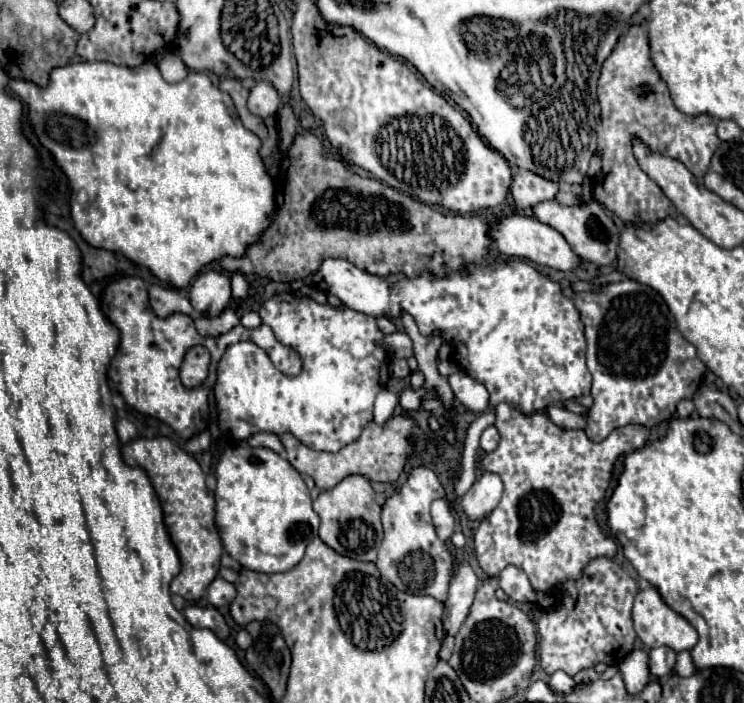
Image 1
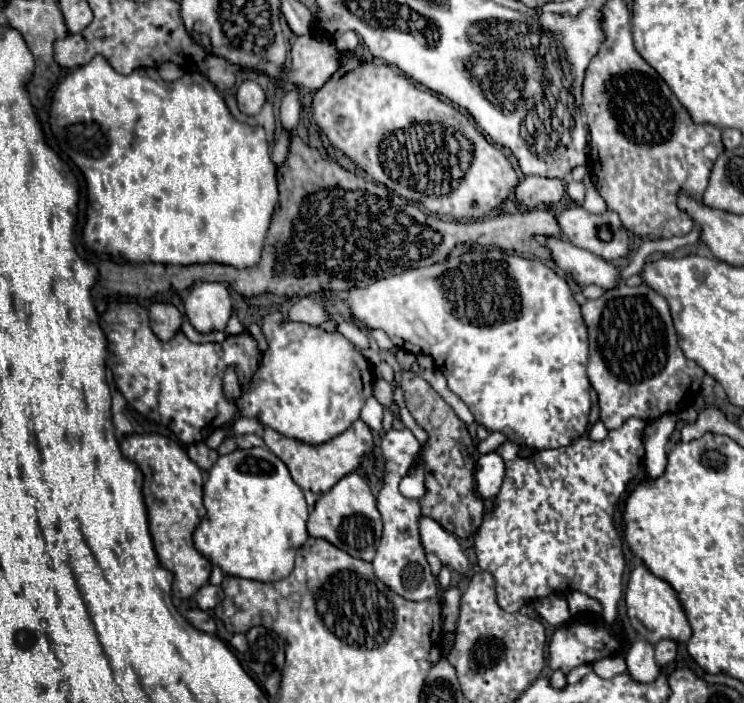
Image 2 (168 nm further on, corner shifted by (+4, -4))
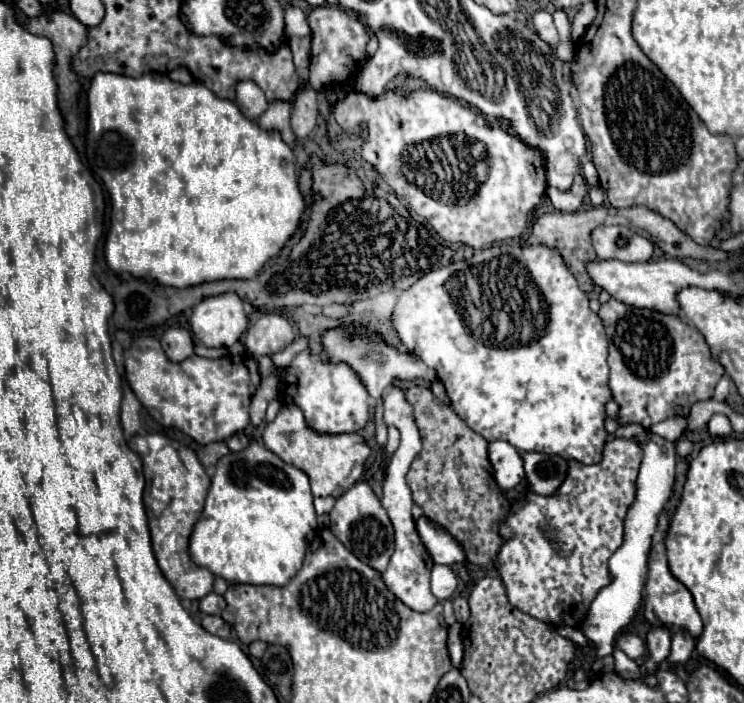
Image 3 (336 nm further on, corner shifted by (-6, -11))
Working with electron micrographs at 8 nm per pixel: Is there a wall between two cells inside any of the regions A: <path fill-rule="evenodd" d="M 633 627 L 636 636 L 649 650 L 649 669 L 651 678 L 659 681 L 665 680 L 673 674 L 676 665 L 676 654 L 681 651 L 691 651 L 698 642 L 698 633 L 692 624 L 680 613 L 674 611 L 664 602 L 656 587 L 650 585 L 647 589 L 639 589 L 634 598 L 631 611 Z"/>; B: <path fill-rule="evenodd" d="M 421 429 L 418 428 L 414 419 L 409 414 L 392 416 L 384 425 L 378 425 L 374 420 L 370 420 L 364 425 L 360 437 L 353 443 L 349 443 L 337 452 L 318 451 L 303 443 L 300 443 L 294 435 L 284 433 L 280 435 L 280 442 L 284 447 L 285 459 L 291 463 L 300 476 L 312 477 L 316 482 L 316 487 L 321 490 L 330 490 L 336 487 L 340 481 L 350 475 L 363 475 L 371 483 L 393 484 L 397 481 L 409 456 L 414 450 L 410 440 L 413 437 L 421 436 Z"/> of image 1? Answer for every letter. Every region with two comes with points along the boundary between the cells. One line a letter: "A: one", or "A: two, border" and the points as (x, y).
A: two, border (648, 649), (664, 645), (669, 646), (676, 653)
B: one

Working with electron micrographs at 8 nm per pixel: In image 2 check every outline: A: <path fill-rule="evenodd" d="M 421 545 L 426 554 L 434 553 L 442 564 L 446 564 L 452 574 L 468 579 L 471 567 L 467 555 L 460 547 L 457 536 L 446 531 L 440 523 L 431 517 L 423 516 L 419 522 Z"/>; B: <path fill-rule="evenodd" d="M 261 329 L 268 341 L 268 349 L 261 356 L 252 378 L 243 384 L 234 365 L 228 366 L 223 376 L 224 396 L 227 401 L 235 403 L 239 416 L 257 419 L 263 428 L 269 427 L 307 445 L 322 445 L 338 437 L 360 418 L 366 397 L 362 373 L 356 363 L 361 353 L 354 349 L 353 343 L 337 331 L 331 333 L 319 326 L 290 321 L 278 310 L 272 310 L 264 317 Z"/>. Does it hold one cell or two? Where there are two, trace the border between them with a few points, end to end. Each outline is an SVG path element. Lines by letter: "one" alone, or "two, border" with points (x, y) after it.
A: one
B: one

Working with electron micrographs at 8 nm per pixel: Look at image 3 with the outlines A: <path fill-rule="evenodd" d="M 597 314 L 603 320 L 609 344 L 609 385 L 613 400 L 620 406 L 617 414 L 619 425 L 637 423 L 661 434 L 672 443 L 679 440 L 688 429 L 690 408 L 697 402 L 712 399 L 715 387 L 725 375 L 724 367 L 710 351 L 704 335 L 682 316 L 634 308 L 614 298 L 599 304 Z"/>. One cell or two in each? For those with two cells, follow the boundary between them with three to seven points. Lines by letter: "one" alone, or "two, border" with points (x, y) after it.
A: two, border (686, 417), (681, 414), (672, 415), (654, 424), (651, 428)

